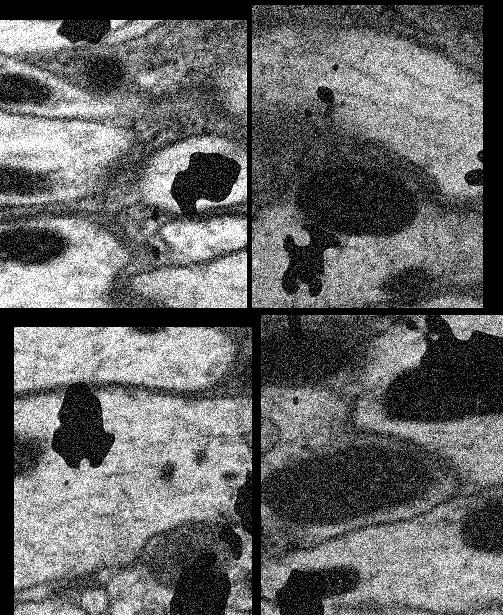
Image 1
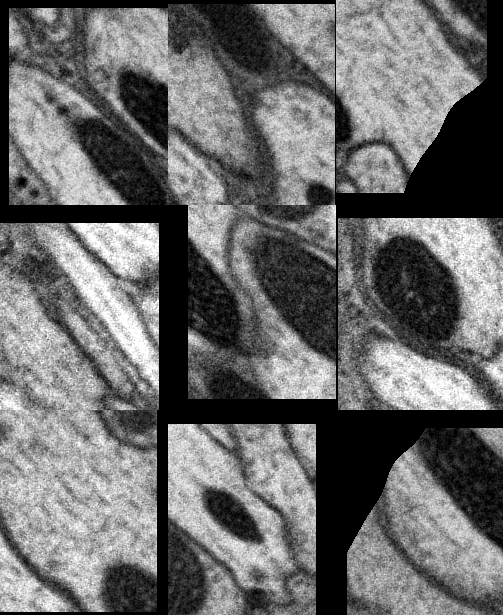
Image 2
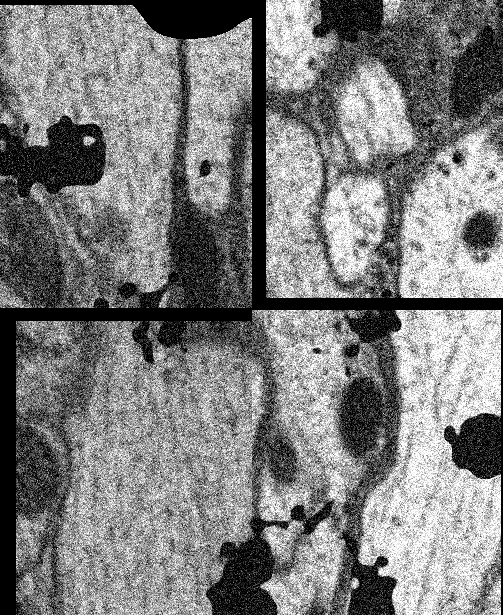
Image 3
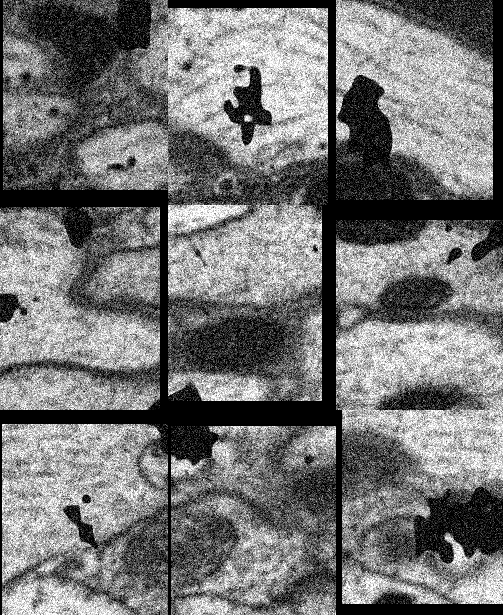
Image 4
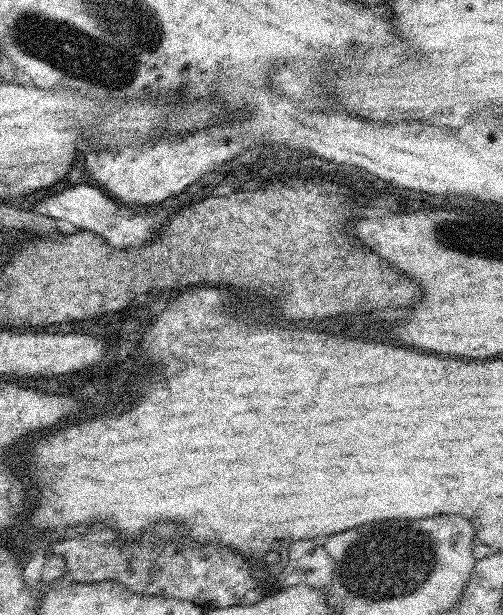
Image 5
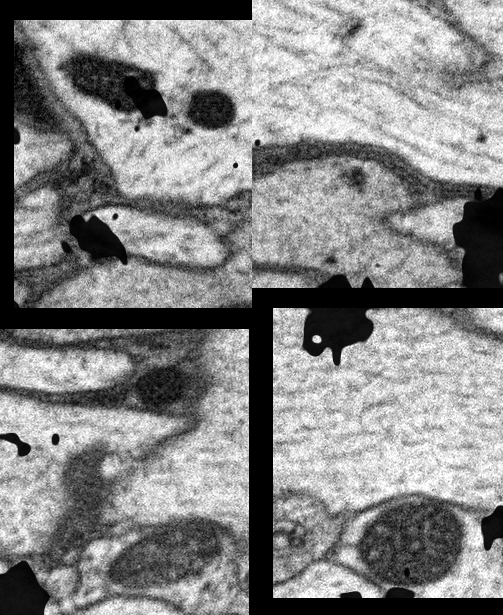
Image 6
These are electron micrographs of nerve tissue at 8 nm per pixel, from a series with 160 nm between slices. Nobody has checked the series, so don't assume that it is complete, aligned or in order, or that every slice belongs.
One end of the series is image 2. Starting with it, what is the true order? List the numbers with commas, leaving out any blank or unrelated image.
2, 1, 4, 3, 6, 5

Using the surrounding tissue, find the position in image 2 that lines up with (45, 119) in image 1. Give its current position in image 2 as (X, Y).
(62, 193)

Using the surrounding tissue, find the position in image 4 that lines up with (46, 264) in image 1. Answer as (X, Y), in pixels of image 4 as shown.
(43, 246)

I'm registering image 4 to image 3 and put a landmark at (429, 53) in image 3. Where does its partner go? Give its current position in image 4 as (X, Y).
(16, 118)

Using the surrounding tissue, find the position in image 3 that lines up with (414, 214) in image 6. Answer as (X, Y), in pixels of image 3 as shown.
(329, 469)

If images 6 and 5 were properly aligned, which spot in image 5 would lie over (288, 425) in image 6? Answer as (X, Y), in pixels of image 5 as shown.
(267, 442)

